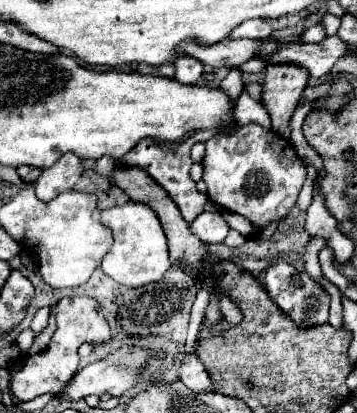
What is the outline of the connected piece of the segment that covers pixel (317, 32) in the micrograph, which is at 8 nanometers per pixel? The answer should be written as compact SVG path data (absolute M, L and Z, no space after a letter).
M313 25L309 27L307 31L303 31L295 41L301 41L301 43L319 43L325 39L325 31L321 25Z

